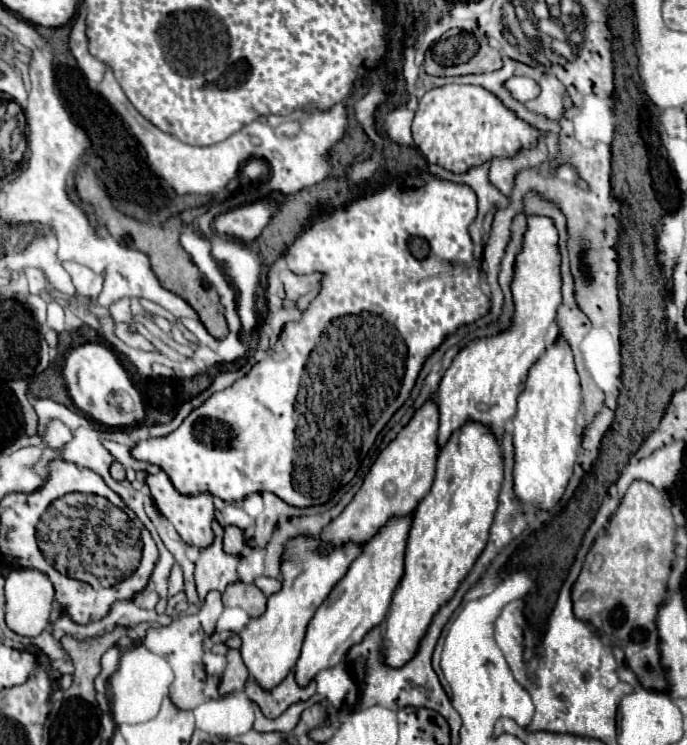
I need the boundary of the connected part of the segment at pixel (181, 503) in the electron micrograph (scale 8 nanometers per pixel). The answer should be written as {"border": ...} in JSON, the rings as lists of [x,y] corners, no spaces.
{"border":[[[159,471],[157,475],[149,475],[147,485],[151,489],[151,497],[153,497],[155,505],[173,523],[173,527],[177,529],[177,533],[181,535],[183,541],[187,541],[189,545],[197,545],[197,547],[211,545],[211,541],[213,541],[211,523],[215,521],[215,505],[213,505],[211,493],[201,493],[201,495],[191,495],[191,497],[181,495],[175,491],[173,483],[169,481],[167,473],[163,473],[163,471]]]}

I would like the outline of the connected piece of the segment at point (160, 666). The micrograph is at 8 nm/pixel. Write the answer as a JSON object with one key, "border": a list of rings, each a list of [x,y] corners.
{"border":[[[143,645],[131,647],[121,655],[117,671],[111,675],[111,693],[113,693],[113,719],[117,725],[123,723],[143,723],[151,721],[161,709],[163,697],[169,693],[169,685],[175,679],[169,661],[157,653],[151,653]]]}

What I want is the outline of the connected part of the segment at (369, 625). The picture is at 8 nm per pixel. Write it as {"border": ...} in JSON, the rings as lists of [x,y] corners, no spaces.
{"border":[[[393,517],[363,547],[361,555],[351,563],[345,577],[333,587],[329,597],[315,611],[313,619],[307,625],[303,649],[295,665],[295,681],[299,687],[307,687],[315,679],[317,671],[339,665],[345,659],[351,645],[363,641],[363,637],[371,629],[383,623],[391,603],[391,595],[403,577],[403,555],[405,555],[409,525],[411,517]]]}

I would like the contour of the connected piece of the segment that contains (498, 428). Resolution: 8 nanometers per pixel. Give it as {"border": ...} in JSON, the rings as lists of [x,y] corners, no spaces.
{"border":[[[527,217],[527,223],[525,247],[517,257],[515,279],[511,285],[515,299],[515,325],[507,333],[471,341],[445,371],[437,391],[439,449],[443,449],[455,429],[469,421],[485,425],[497,439],[501,439],[505,435],[505,423],[515,415],[517,397],[523,391],[527,369],[543,355],[543,349],[547,349],[545,335],[549,325],[555,321],[557,307],[561,305],[557,229],[547,217]]]}

